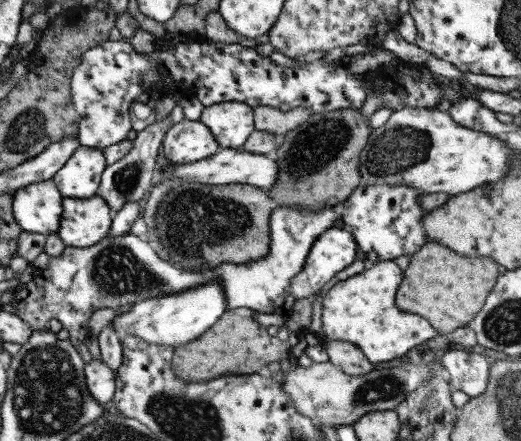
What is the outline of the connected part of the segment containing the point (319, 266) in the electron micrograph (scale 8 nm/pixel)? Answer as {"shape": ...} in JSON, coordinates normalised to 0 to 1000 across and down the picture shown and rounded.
{"shape":[[[635,515],[630,517],[610,542],[605,542],[597,571],[585,590],[580,617],[559,635],[559,664],[566,678],[595,676],[601,667],[614,662],[616,653],[628,644],[647,619],[662,612],[678,599],[685,585],[687,553],[678,542],[678,533],[668,517]]]}

